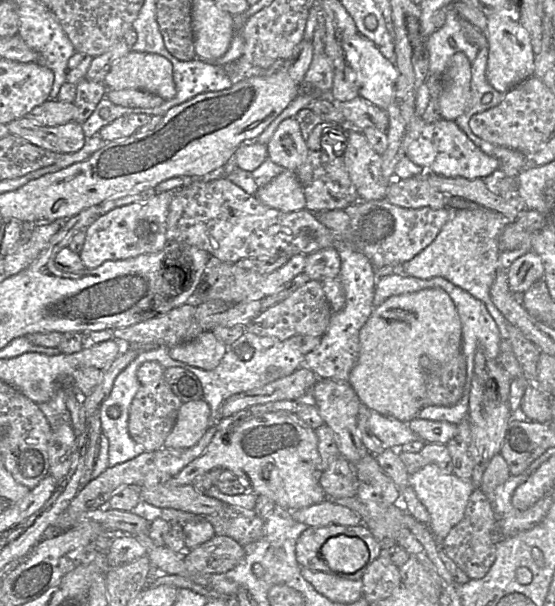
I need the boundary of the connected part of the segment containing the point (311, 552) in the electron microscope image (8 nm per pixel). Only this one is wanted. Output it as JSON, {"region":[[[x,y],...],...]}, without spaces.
{"region":[[[333,524],[321,527],[308,527],[299,536],[296,543],[296,559],[298,564],[301,567],[313,571],[321,571],[346,579],[362,579],[365,573],[365,568],[362,568],[353,574],[342,574],[331,569],[324,560],[321,552],[323,544],[330,537],[337,535],[353,536],[363,540],[370,553],[369,563],[375,561],[381,553],[382,548],[379,542],[374,538],[369,528],[364,524],[356,526]]]}

